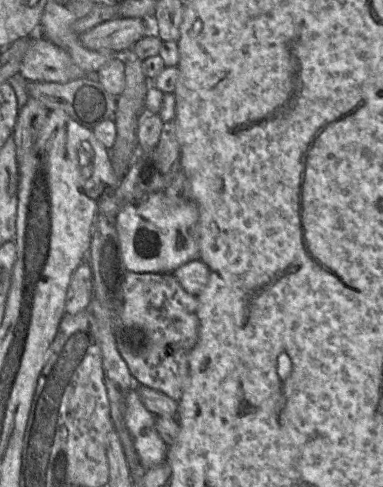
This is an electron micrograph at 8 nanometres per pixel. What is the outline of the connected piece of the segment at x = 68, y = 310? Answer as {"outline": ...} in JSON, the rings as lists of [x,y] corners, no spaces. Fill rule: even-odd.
{"outline":[[[84,260],[72,275],[67,290],[65,314],[75,315],[90,308],[92,299],[92,267],[88,260]]]}

